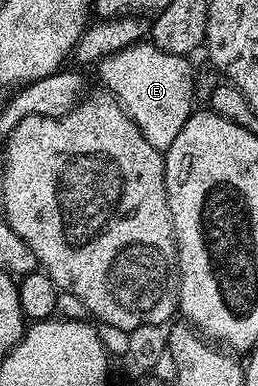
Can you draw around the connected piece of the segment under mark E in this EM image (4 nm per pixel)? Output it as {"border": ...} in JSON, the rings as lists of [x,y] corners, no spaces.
{"border":[[[138,43],[98,61],[95,72],[101,76],[101,81],[105,84],[102,86],[125,108],[135,127],[169,125],[169,142],[175,143],[175,135],[183,131],[183,123],[187,123],[187,119],[195,111],[195,69],[189,63],[189,57],[159,51],[159,47],[152,43]]]}

